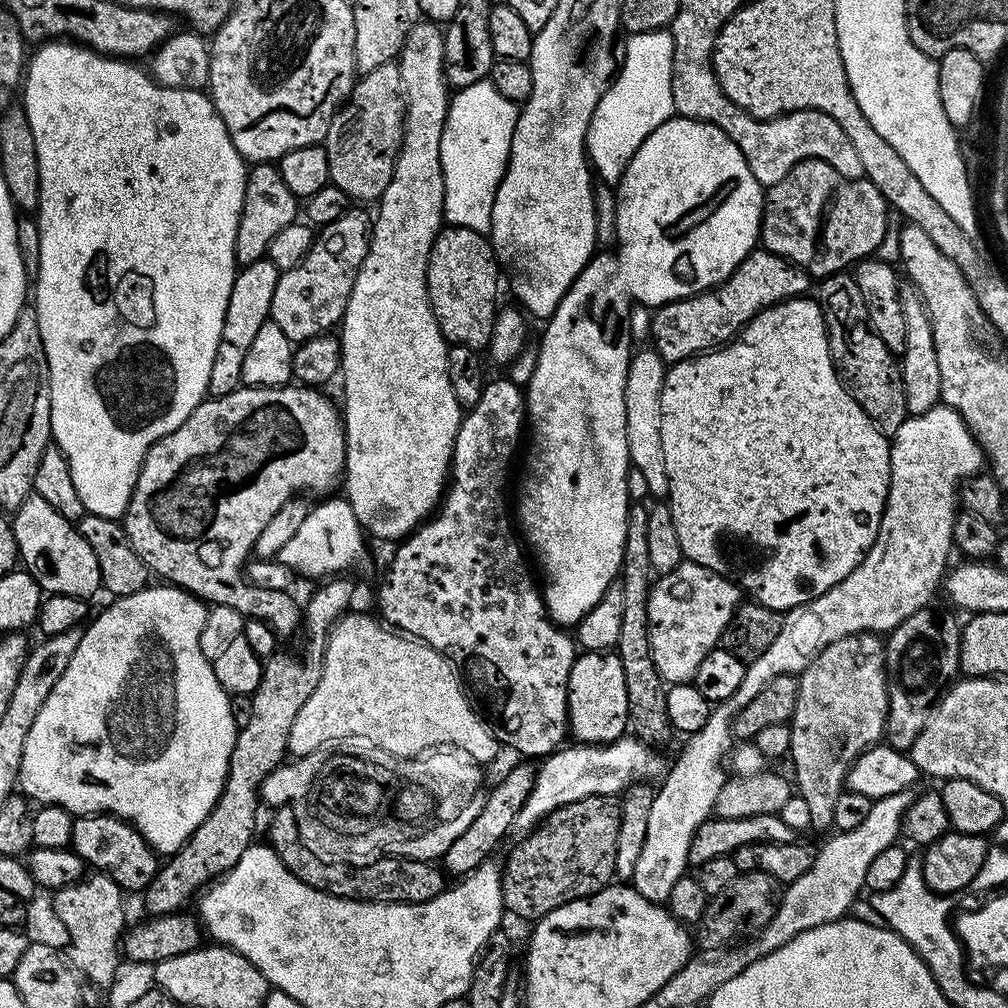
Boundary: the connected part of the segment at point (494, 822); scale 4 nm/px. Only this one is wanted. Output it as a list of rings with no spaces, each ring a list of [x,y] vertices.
[[[530,767],[528,768],[512,768],[504,776],[504,781],[501,784],[496,784],[492,789],[487,789],[485,805],[479,811],[478,818],[474,819],[469,827],[457,839],[454,844],[450,846],[448,851],[444,854],[442,859],[442,868],[449,877],[463,878],[472,875],[475,868],[480,868],[482,862],[486,862],[493,855],[492,851],[500,844],[500,839],[507,834],[508,831],[513,831],[516,819],[518,818],[518,810],[522,810],[522,806],[526,806],[526,798],[530,798],[532,787],[536,781],[536,773]]]

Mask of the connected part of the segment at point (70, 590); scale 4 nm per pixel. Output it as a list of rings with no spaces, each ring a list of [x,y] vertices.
[[[35,494],[27,496],[11,513],[10,523],[19,563],[23,571],[39,582],[45,593],[92,598],[96,591],[101,591],[98,558],[94,558],[94,550],[90,550],[90,542],[86,542],[79,527],[62,518],[46,498]]]

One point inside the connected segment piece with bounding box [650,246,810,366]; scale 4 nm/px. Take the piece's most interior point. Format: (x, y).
(683, 328)

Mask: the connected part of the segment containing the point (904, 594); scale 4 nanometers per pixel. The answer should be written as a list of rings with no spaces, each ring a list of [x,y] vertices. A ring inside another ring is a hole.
[[[943,406],[926,410],[926,414],[921,416],[909,416],[902,422],[902,426],[898,426],[895,436],[891,437],[890,447],[892,453],[888,501],[882,514],[878,538],[874,546],[870,546],[866,558],[862,558],[859,566],[846,578],[842,578],[838,586],[786,613],[782,630],[778,630],[778,638],[774,638],[774,643],[766,649],[766,654],[762,654],[762,658],[754,658],[754,662],[745,667],[742,686],[738,686],[738,690],[734,690],[730,698],[719,701],[713,707],[710,718],[706,718],[706,726],[687,737],[688,745],[681,750],[680,757],[673,764],[671,761],[666,775],[659,781],[661,784],[660,788],[658,786],[655,789],[654,806],[650,806],[642,858],[638,858],[638,866],[634,866],[630,881],[631,887],[635,888],[638,894],[642,894],[642,898],[663,905],[670,898],[670,889],[674,882],[678,882],[678,878],[682,878],[689,871],[687,855],[691,839],[704,821],[713,815],[716,799],[726,779],[726,773],[720,763],[723,760],[725,763],[734,747],[732,720],[738,710],[742,710],[746,702],[751,702],[762,691],[762,686],[766,686],[766,682],[779,676],[800,674],[822,650],[836,640],[854,636],[858,632],[891,632],[906,618],[910,618],[910,614],[920,608],[929,607],[931,600],[928,599],[941,587],[949,567],[948,551],[951,553],[954,548],[952,527],[958,511],[958,493],[969,476],[977,475],[985,467],[984,451],[972,437],[972,431],[966,426],[964,419],[953,408]]]

